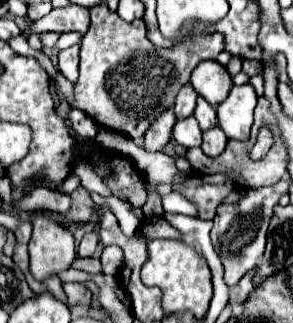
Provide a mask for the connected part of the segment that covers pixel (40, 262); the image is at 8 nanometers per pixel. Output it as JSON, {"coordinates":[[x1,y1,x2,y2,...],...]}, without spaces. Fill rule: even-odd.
{"coordinates":[[36,214,32,218,32,226,34,230,28,242,30,272,42,282,72,266,76,258,74,234,54,222,48,214]]}

